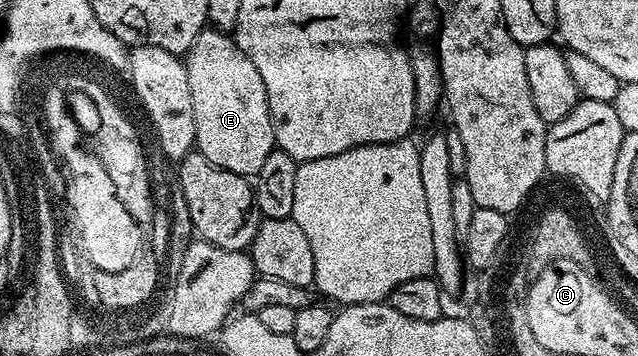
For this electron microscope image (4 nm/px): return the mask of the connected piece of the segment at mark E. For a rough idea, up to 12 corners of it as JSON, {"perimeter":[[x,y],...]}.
{"perimeter":[[206,27],[182,60],[195,148],[255,178],[276,148],[258,67]]}

